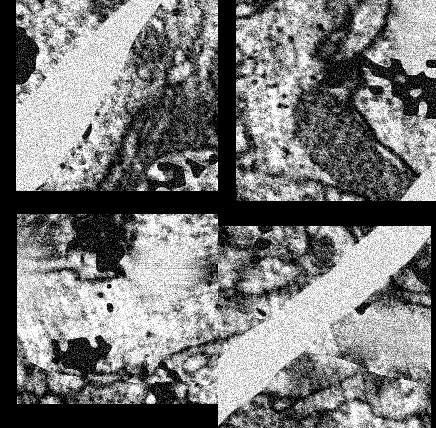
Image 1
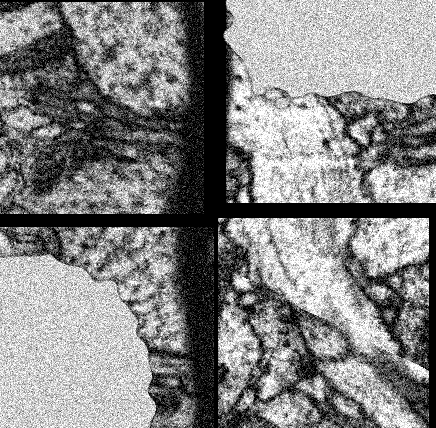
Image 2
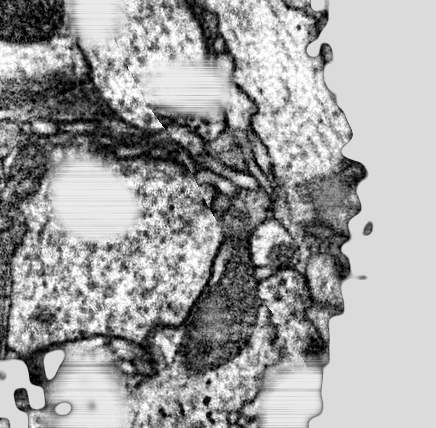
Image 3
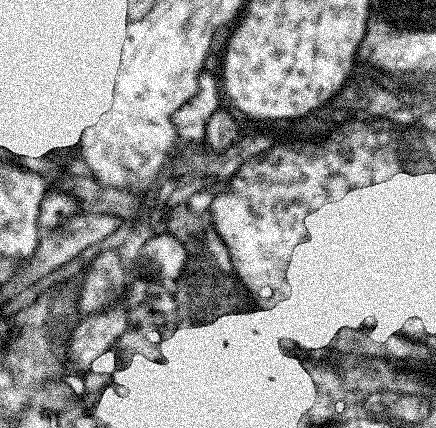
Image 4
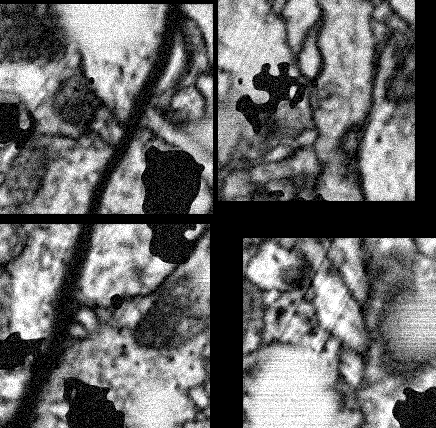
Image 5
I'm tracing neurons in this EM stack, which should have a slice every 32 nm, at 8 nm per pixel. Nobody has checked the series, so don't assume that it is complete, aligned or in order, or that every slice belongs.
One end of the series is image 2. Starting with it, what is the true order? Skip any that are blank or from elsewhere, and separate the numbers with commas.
2, 1, 3, 4, 5

